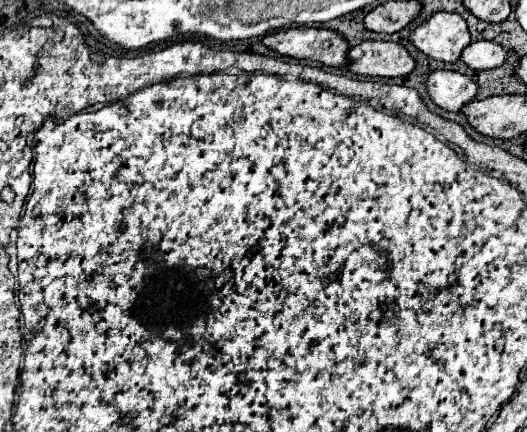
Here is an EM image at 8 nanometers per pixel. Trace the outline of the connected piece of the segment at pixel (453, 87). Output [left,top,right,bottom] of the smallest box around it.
[425,70,477,112]

